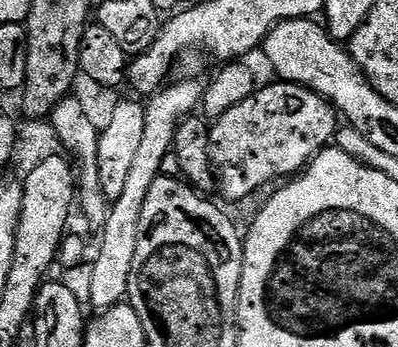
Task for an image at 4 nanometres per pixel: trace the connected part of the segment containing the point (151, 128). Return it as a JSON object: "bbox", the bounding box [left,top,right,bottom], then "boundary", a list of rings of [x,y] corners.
{"bbox":[90,79,204,313],"boundary":[[[179,79],[176,83],[168,82],[159,88],[154,95],[150,96],[149,102],[145,107],[145,133],[141,136],[141,146],[137,149],[137,157],[133,161],[133,166],[129,168],[129,177],[125,181],[125,189],[121,189],[121,193],[110,204],[109,210],[106,212],[105,218],[102,220],[103,240],[99,243],[99,252],[93,259],[92,269],[92,293],[90,306],[95,306],[96,312],[104,313],[111,307],[124,302],[127,298],[127,286],[129,285],[129,273],[133,269],[133,253],[137,253],[137,225],[141,221],[141,209],[145,205],[145,197],[149,197],[149,189],[153,185],[153,181],[160,178],[163,162],[166,161],[167,155],[172,154],[175,145],[175,131],[184,119],[192,114],[191,111],[200,106],[203,101],[204,84],[198,83],[195,79]]]}

